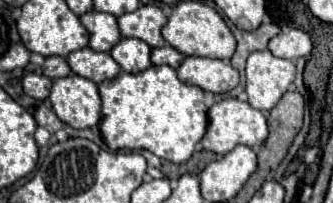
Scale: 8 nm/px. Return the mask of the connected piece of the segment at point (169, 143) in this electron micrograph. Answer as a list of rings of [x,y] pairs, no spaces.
[[[151,65],[137,75],[119,73],[115,79],[99,85],[99,95],[103,101],[103,119],[99,129],[111,151],[147,149],[165,161],[183,163],[191,157],[195,145],[207,131],[203,89],[181,83],[171,67]]]

